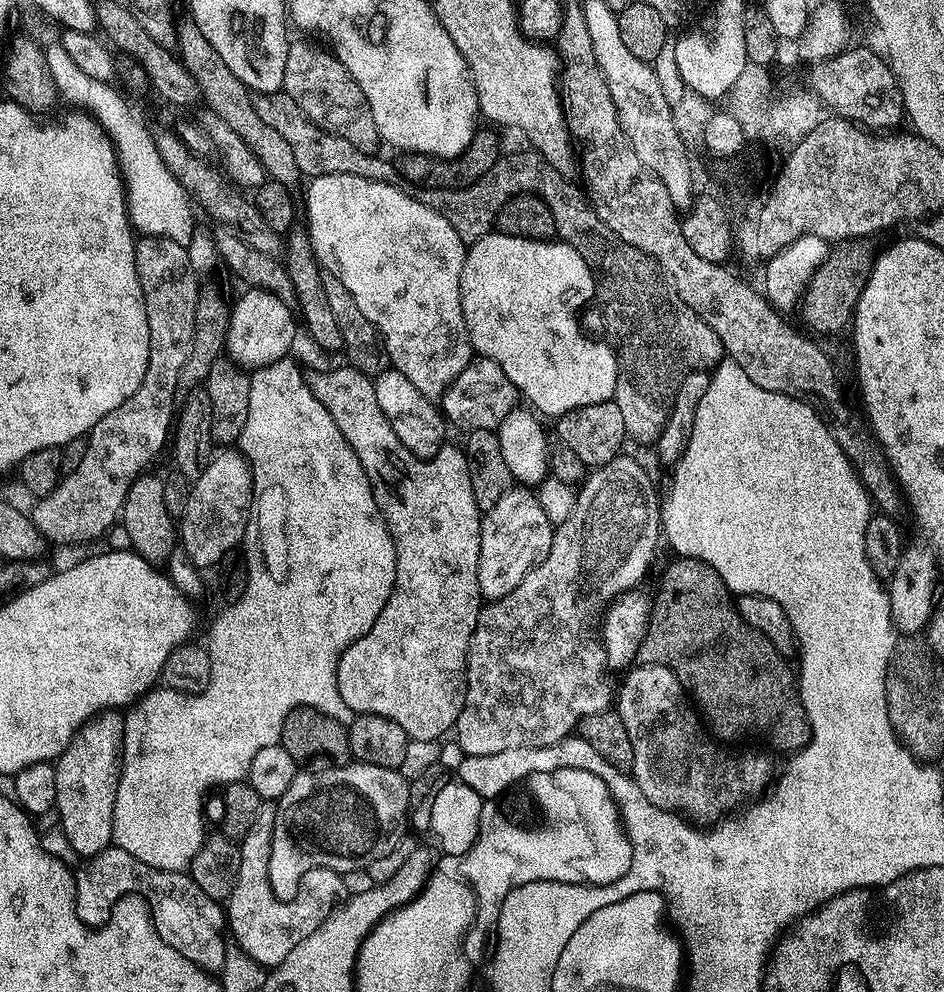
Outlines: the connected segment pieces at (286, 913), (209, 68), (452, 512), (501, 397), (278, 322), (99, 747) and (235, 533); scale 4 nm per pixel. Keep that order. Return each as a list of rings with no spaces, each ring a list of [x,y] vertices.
[[[264,802],[260,805],[258,818],[254,818],[254,826],[239,841],[242,863],[238,866],[238,878],[231,896],[226,901],[226,924],[230,936],[240,945],[244,952],[250,954],[259,964],[275,966],[281,964],[302,942],[302,938],[310,938],[318,926],[345,899],[345,877],[333,868],[315,868],[300,880],[293,900],[279,900],[272,893],[268,881],[268,859],[272,849],[272,831],[274,830],[275,807]]]
[[[183,23],[178,30],[178,55],[199,86],[203,103],[208,103],[205,104],[207,111],[218,114],[218,118],[222,118],[222,122],[226,122],[226,126],[230,126],[230,130],[234,130],[234,134],[238,134],[238,138],[242,138],[242,142],[246,142],[246,146],[254,150],[258,162],[262,162],[265,173],[271,179],[289,186],[301,183],[298,162],[294,162],[294,153],[291,152],[290,145],[282,139],[282,134],[278,134],[278,130],[262,122],[253,93],[231,72],[230,66],[226,66],[218,50],[210,46],[206,34],[202,34],[202,30],[198,30],[196,24],[185,24]]]
[[[343,367],[332,368],[329,372],[311,373],[309,371],[306,379],[314,398],[318,398],[318,402],[322,402],[322,406],[326,406],[326,410],[330,410],[330,418],[334,418],[338,430],[342,430],[342,438],[346,438],[346,442],[350,442],[354,454],[358,454],[358,462],[362,462],[362,466],[366,470],[366,478],[372,487],[374,502],[378,502],[378,510],[382,514],[394,542],[396,577],[394,578],[394,590],[390,594],[386,606],[382,606],[382,614],[378,614],[378,622],[374,622],[374,626],[370,626],[370,630],[366,634],[362,634],[362,638],[355,640],[340,656],[336,671],[338,694],[342,694],[342,702],[346,702],[346,706],[350,706],[352,714],[371,714],[390,718],[394,722],[398,722],[398,726],[402,726],[402,730],[406,730],[409,740],[440,740],[448,731],[449,735],[455,729],[458,714],[462,714],[464,709],[464,691],[468,685],[468,681],[464,678],[464,667],[470,650],[470,638],[476,629],[478,614],[482,607],[482,597],[478,586],[478,554],[480,553],[482,513],[480,507],[474,502],[468,457],[463,447],[442,447],[438,450],[438,454],[434,454],[428,460],[421,460],[419,456],[406,450],[406,446],[402,446],[398,434],[394,434],[394,426],[390,426],[390,422],[386,422],[386,414],[382,414],[382,406],[378,406],[378,394],[373,377],[354,367]]]
[[[483,358],[473,359],[471,364],[458,374],[456,381],[448,387],[442,397],[442,412],[447,423],[468,432],[499,429],[500,423],[517,407],[518,393],[511,375],[498,362]]]
[[[249,287],[231,305],[230,326],[226,352],[230,359],[245,370],[264,368],[285,359],[296,340],[298,320],[293,309],[282,298],[270,294],[264,288]]]
[[[105,710],[92,717],[76,731],[70,746],[55,761],[56,807],[68,844],[80,855],[91,858],[113,843],[114,806],[120,781],[124,747],[124,716]]]
[[[228,446],[217,451],[212,461],[202,470],[202,474],[191,485],[192,493],[187,493],[182,515],[178,520],[178,540],[182,551],[188,555],[193,564],[201,570],[215,569],[223,561],[226,553],[239,549],[248,530],[248,521],[254,511],[254,485],[252,483],[252,466],[244,453]]]

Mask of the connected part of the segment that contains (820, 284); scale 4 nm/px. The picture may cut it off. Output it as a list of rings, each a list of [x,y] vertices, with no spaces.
[[[868,238],[841,240],[829,251],[822,266],[816,268],[808,290],[802,297],[804,320],[813,328],[813,333],[825,332],[826,335],[832,336],[851,325],[858,298],[870,278],[872,267],[876,264],[878,248],[872,243]]]

